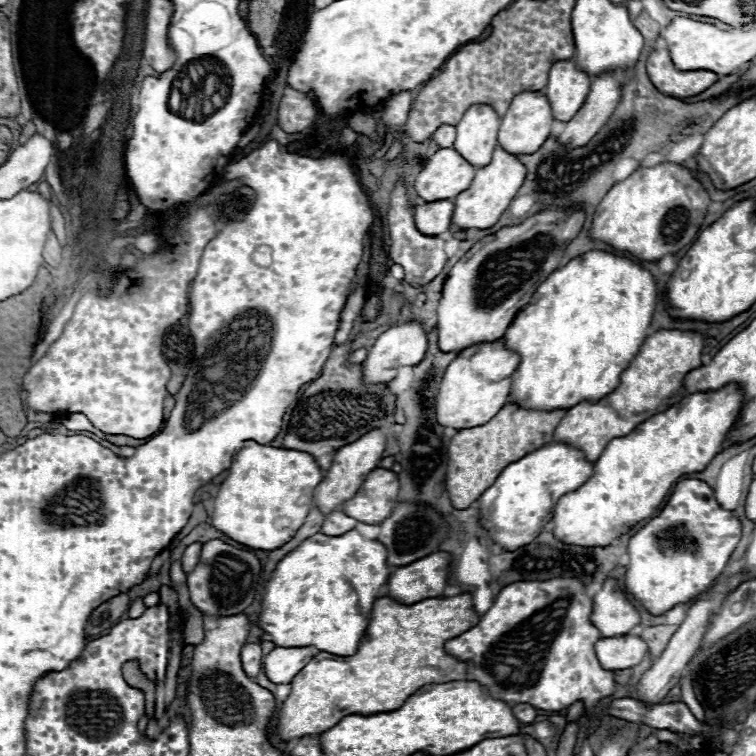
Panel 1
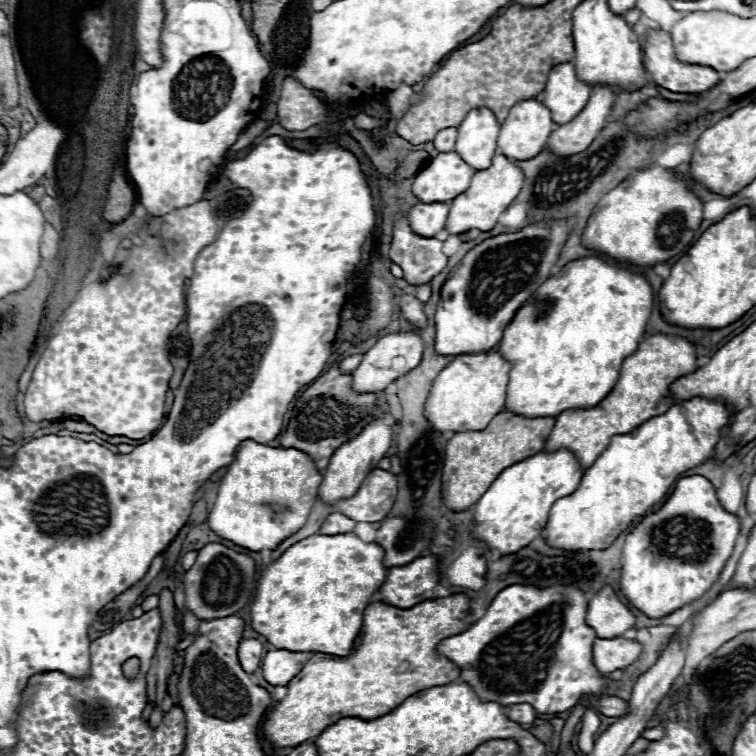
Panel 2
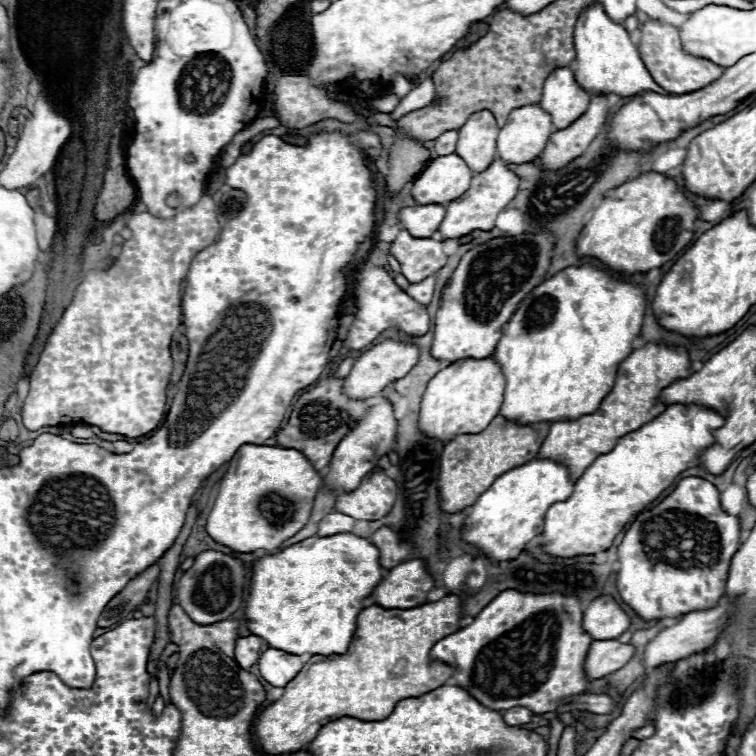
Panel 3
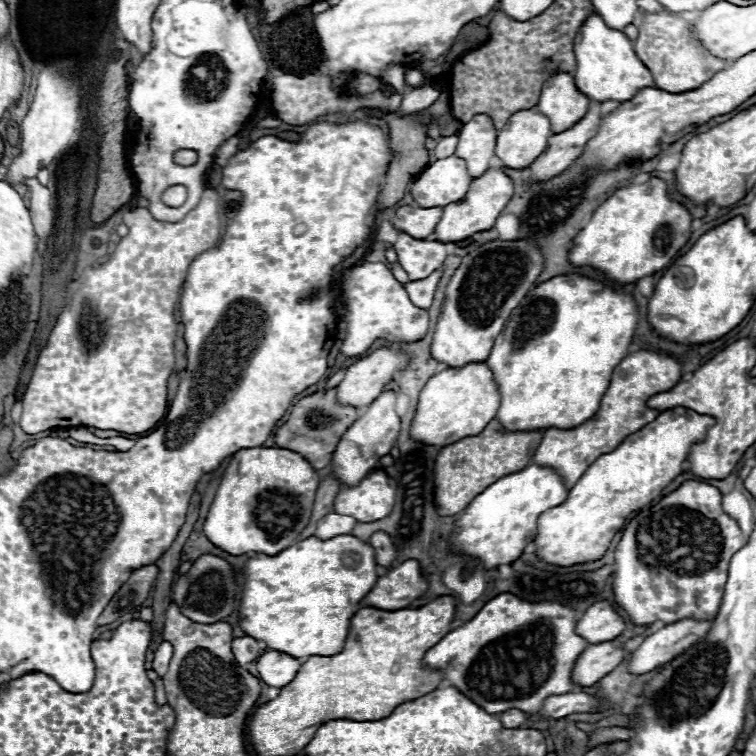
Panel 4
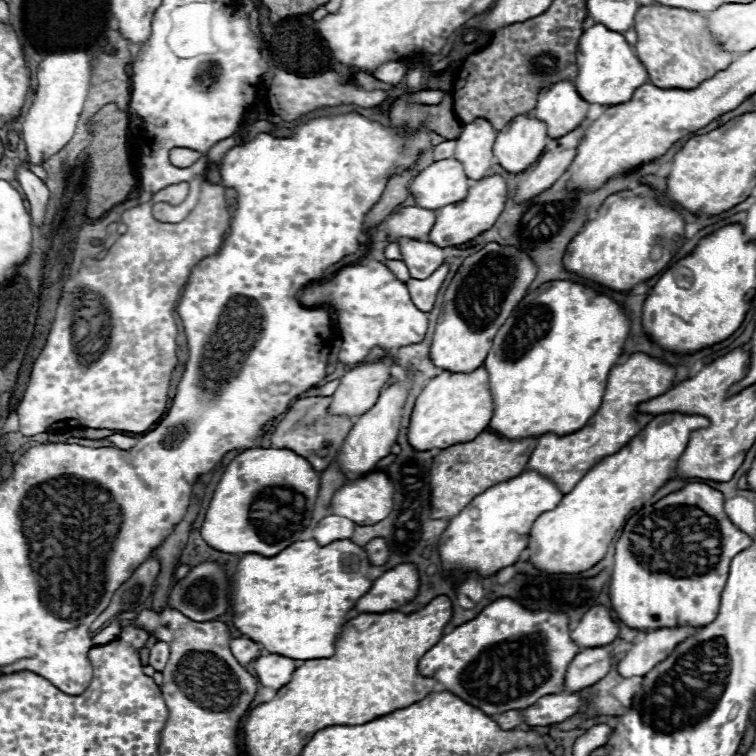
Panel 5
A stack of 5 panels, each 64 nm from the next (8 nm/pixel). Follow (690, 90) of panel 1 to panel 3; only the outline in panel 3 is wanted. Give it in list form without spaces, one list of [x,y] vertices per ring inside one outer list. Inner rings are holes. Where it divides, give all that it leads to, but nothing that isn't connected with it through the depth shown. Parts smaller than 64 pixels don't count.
[[[648,20],[642,24],[640,32],[642,32],[638,42],[640,56],[646,68],[650,70],[654,82],[670,94],[686,94],[690,90],[700,90],[702,86],[708,86],[710,82],[714,82],[724,70],[722,66],[706,58],[694,58],[692,54],[686,54],[686,50],[682,50],[678,28],[672,24],[666,24],[662,20]]]

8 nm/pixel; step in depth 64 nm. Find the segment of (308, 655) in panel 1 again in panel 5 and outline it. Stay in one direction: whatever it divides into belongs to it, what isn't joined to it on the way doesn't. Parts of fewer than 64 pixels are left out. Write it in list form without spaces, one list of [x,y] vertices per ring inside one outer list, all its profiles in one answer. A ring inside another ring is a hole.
[[[266,654],[260,656],[256,660],[256,674],[262,686],[272,688],[272,690],[280,690],[282,686],[286,686],[292,678],[292,672],[296,670],[296,662],[278,654]]]

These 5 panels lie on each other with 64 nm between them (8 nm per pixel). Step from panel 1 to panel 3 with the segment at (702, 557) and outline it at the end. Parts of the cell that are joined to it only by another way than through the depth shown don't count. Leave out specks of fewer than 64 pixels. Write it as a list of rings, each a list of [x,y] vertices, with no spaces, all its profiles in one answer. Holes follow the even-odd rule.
[[[684,478],[678,482],[672,494],[668,494],[652,510],[644,510],[636,516],[632,526],[626,530],[622,544],[618,546],[620,570],[616,588],[626,606],[642,620],[678,618],[696,610],[708,610],[718,604],[726,592],[728,564],[734,552],[740,548],[740,520],[726,514],[720,508],[720,492],[714,484],[702,478]]]

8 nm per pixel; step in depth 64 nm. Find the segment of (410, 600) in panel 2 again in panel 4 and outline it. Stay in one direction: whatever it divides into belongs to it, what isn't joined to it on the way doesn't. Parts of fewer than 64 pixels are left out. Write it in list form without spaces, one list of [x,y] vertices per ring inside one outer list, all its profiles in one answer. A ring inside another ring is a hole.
[[[406,560],[378,578],[376,586],[364,596],[362,606],[378,610],[402,610],[426,592],[426,580],[416,560]]]

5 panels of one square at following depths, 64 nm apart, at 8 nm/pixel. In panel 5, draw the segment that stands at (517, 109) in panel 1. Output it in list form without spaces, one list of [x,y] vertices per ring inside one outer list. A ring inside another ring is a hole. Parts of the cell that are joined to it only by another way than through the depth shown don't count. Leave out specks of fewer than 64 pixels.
[[[516,116],[504,130],[498,132],[494,156],[506,172],[518,174],[540,158],[546,142],[546,126],[540,120]]]

